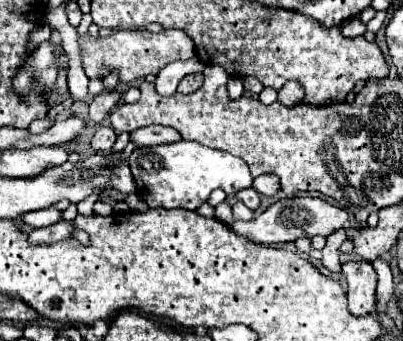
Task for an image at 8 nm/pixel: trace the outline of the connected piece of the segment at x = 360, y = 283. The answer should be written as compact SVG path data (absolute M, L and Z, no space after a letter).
M344 262L348 282L348 308L354 316L376 312L376 272L370 262Z

